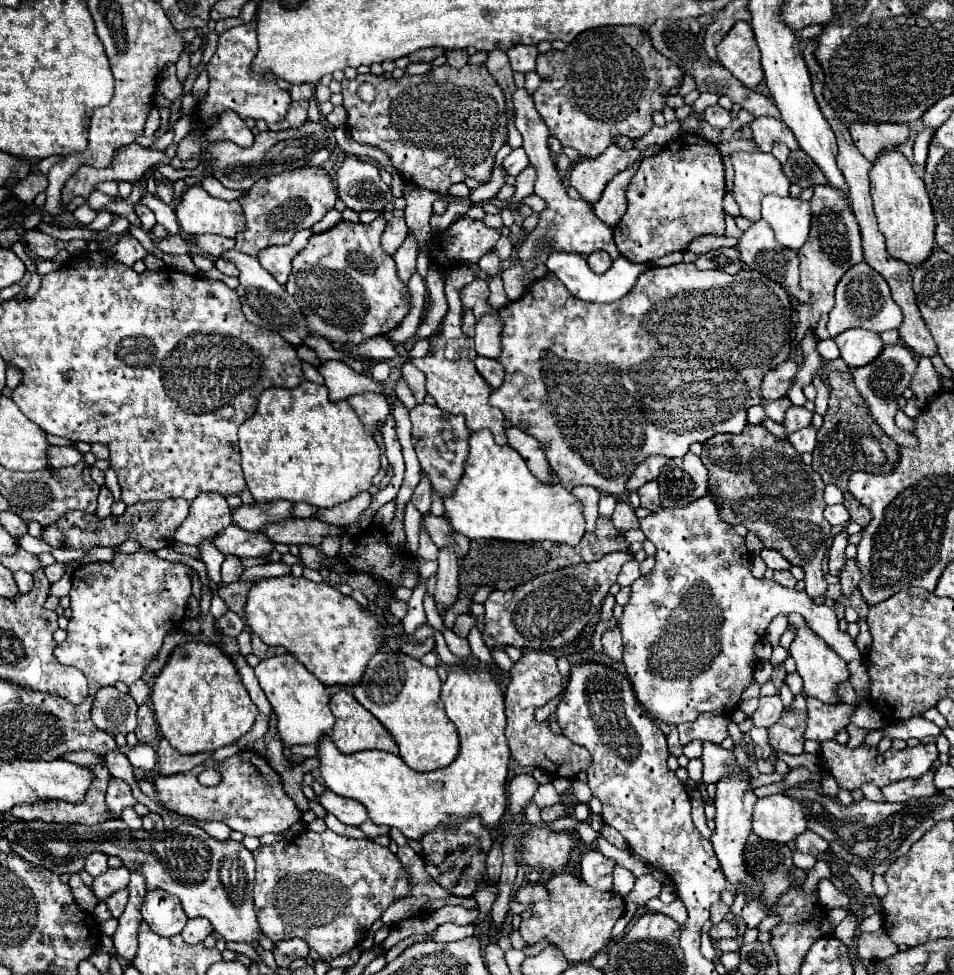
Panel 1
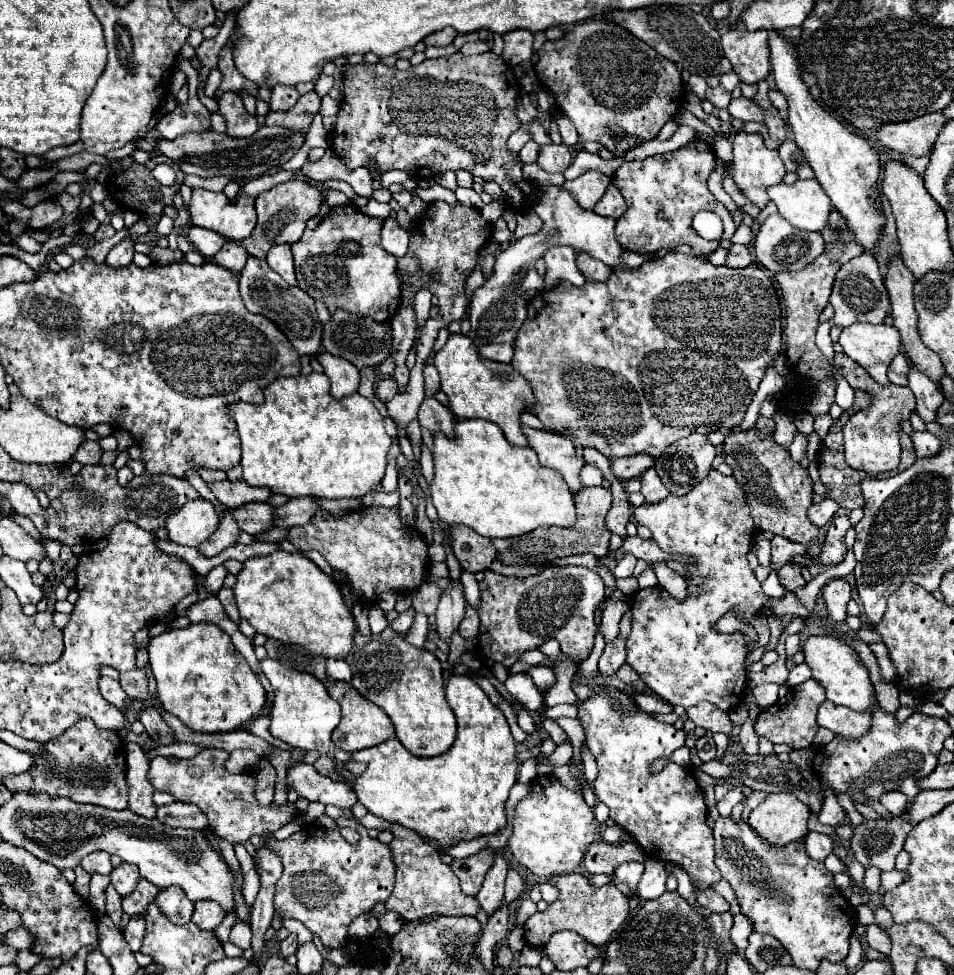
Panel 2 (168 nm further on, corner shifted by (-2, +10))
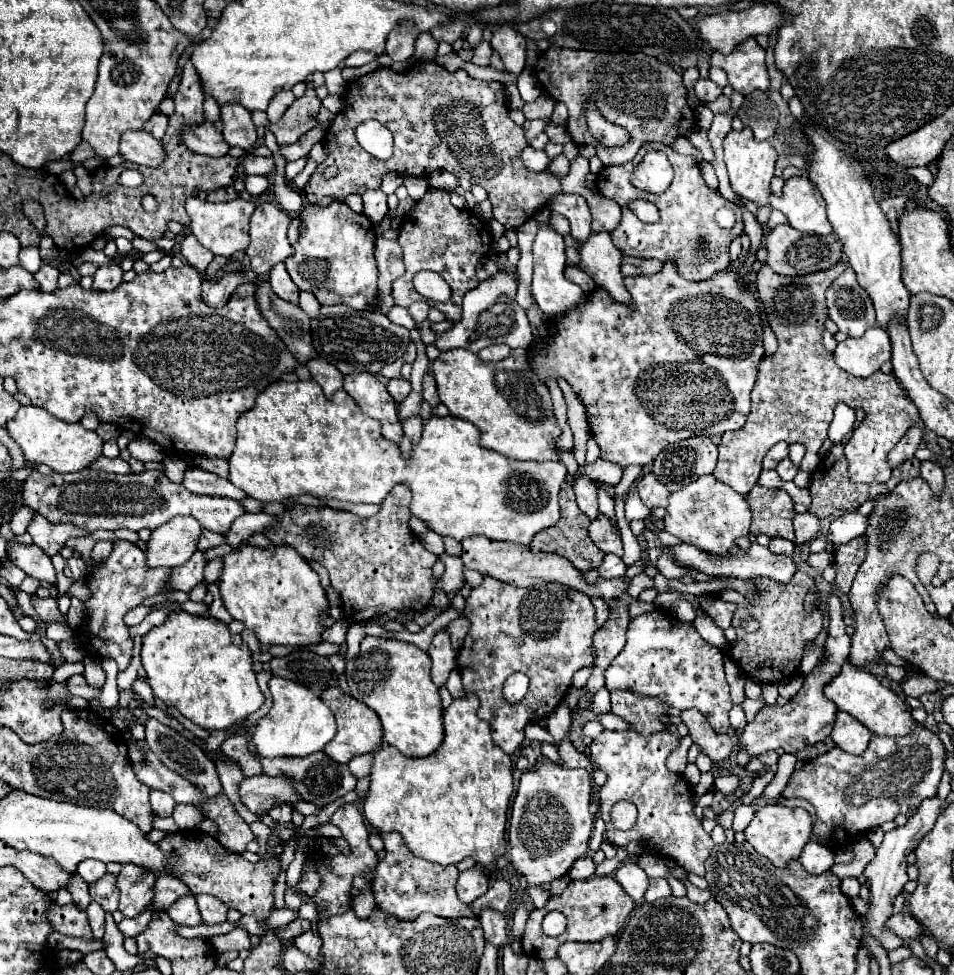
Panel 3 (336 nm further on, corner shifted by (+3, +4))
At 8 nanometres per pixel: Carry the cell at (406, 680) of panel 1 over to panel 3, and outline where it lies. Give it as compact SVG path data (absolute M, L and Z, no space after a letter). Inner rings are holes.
M366 636L360 644L360 654L346 662L344 674L350 696L378 714L386 744L398 748L404 756L428 756L442 744L444 728L438 686L430 680L430 656L418 646Z

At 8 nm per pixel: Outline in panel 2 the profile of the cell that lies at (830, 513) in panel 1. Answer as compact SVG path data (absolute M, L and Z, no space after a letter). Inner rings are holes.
M825 498L825 500L821 500L821 502L817 502L817 504L813 504L813 506L809 508L809 520L811 520L813 524L817 524L817 526L823 526L823 524L827 524L827 522L837 514L839 508L841 508L841 506L839 506L835 500Z

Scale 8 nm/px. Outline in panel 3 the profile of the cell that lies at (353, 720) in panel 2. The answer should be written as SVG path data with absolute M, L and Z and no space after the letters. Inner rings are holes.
M338 686L330 688L330 690L324 690L320 694L320 698L332 710L332 714L336 718L336 724L338 724L336 736L328 742L328 746L324 746L326 756L330 756L332 760L336 760L340 764L348 764L354 756L368 754L376 746L380 746L380 742L382 742L382 726L378 722L378 716L374 714L374 710L370 710L366 704L358 702L356 698L344 694L342 688L338 688Z

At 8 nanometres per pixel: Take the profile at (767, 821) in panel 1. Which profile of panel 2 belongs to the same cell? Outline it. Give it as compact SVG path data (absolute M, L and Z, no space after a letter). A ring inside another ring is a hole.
M769 794L749 816L749 826L769 844L785 846L807 834L809 808L791 794Z

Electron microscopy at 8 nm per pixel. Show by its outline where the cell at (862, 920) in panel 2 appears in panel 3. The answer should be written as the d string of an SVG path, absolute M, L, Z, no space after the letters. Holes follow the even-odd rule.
M898 912L898 914L892 914L890 916L890 922L886 922L886 926L890 930L894 930L902 940L904 944L908 946L910 944L910 938L920 938L920 934L924 932L924 928L906 912Z

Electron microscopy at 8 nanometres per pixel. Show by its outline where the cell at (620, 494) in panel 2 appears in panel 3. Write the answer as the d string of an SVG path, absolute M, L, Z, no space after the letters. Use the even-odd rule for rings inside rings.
M602 516L594 522L590 522L588 526L588 534L592 538L592 542L602 550L602 552L612 552L616 556L622 556L622 540L618 536L618 532L612 528L610 518Z

